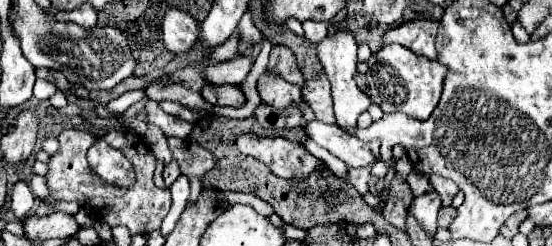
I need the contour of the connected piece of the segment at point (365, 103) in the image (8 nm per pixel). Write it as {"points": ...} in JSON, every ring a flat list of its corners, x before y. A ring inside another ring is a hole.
{"points":[[339,31,333,37,325,37,319,45,317,45,317,55,319,61,325,69,327,79,331,81,331,91,333,91,333,103,335,103,335,117,337,117,337,125,345,131,353,131,357,129,357,119,363,111,367,111,367,107,371,105,371,99,357,87,355,83,355,73,357,73,357,43,353,39,353,35,349,31]]}

